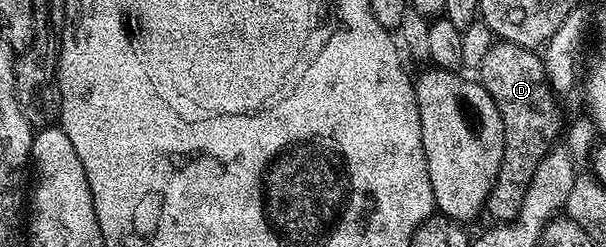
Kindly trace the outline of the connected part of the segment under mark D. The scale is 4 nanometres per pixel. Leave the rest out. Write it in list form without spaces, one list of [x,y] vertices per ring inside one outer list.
[[[497,39],[492,43],[481,57],[479,80],[503,119],[505,142],[499,175],[489,192],[487,213],[494,217],[494,222],[508,223],[516,221],[539,163],[550,156],[549,141],[562,136],[563,124],[561,105],[557,102],[560,100],[549,84],[544,60],[534,50],[510,41]]]

